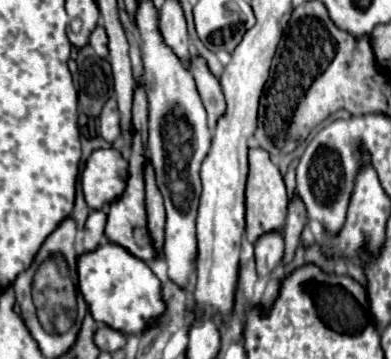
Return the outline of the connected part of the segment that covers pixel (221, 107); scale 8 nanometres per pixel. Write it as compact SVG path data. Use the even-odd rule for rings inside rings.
M193 54L191 66L195 70L195 82L197 82L197 90L199 90L201 102L205 106L205 110L207 110L207 116L209 116L209 130L213 130L217 120L219 120L219 116L223 116L223 112L225 112L225 100L223 100L221 84L207 70L207 64L205 64L205 60L201 56Z

